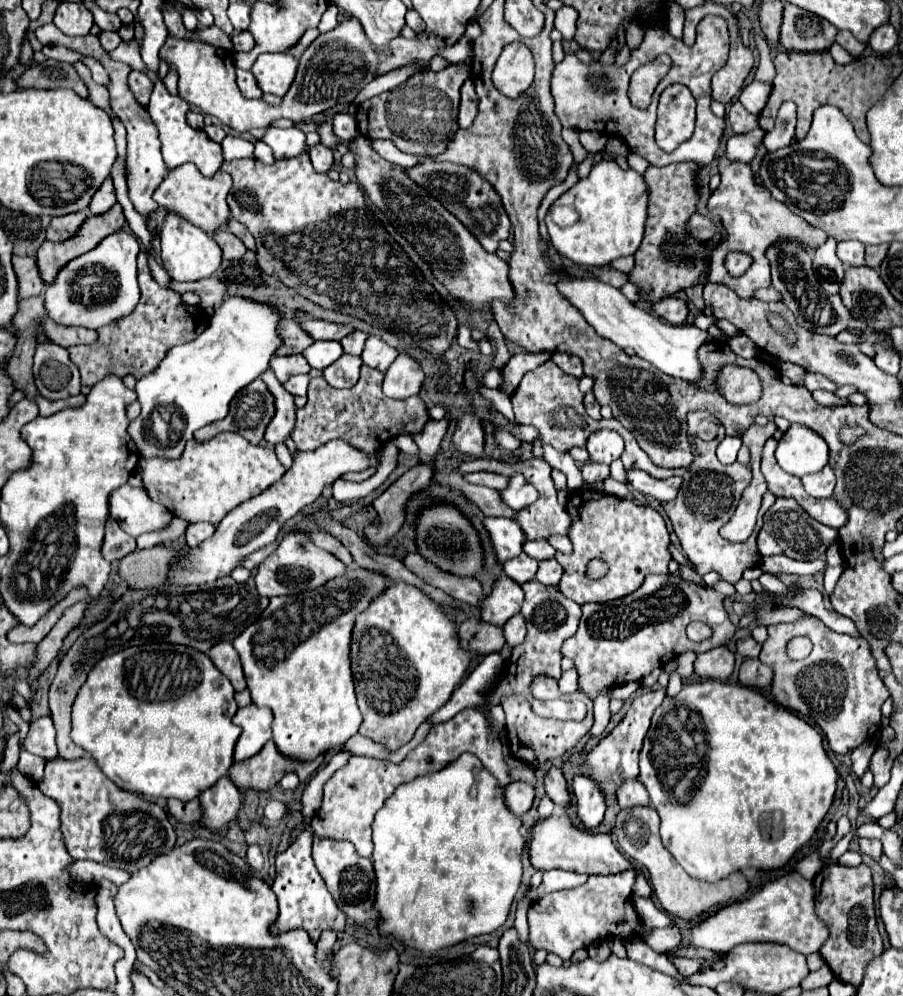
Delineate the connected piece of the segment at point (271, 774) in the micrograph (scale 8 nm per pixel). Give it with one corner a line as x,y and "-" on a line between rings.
268,740
256,756
236,762
232,766
232,782
244,790
248,788
266,790
276,786
286,772
306,772
306,780
308,780
322,766
322,762
324,762
324,754
314,760
288,758
278,752
274,740

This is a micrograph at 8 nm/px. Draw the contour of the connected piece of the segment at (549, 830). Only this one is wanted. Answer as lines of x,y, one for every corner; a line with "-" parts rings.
560,808
550,818
534,824
530,842
530,862
536,870
572,870
584,874
616,874
622,870
634,870
634,864
618,852
608,834
592,834
572,824
568,814

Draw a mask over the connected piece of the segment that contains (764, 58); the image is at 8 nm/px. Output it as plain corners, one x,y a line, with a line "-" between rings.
755,34
754,37
756,49
760,52
760,62
758,62
758,68
756,68
754,78
756,78
758,82
768,82
768,84
772,84
776,72
774,72
774,64
772,64
772,58
770,58
770,48
768,48
768,44
766,44
764,38
760,38
758,34

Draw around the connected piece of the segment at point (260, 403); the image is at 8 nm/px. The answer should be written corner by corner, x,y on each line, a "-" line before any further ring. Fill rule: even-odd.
256,378
244,390
240,390
232,404
230,412
224,420
208,424
196,432
198,440
210,440
220,432
236,432
250,440
252,444
260,444
264,438
264,430
274,416
274,400
264,382

